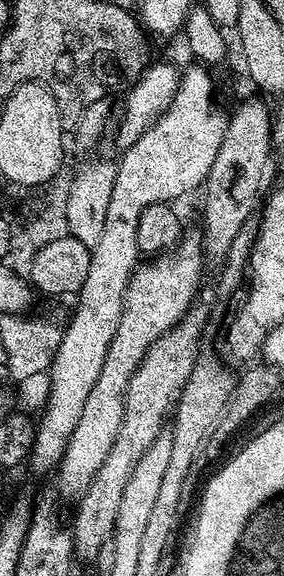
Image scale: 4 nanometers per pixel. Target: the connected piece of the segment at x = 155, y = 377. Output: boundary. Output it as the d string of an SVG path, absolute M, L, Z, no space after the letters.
M208 287L201 288L198 299L184 312L182 319L169 333L163 333L148 348L142 363L134 371L128 389L124 392L124 414L118 435L114 439L114 447L110 447L110 455L102 463L98 475L90 483L90 487L77 500L78 507L74 517L73 552L79 559L94 558L111 540L113 525L117 519L118 506L122 492L130 475L156 438L161 436L166 422L173 416L176 405L180 402L182 391L190 379L196 366L196 360L202 355L200 336L212 317L212 293Z

